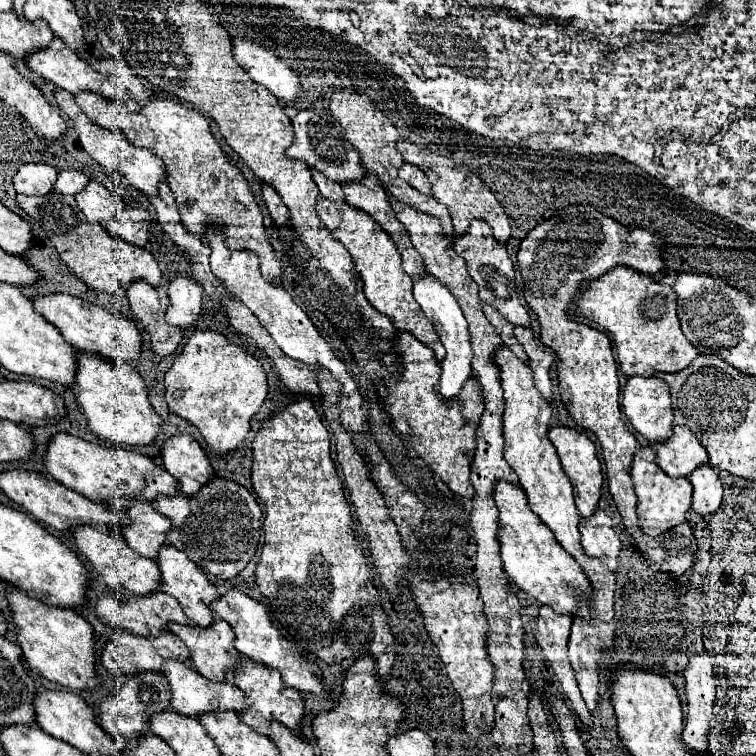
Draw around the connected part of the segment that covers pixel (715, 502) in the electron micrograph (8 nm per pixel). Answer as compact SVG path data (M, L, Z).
M709 465L699 467L689 475L689 481L693 485L691 509L699 517L715 515L717 509L721 507L721 497L723 497L723 487L721 487L717 471Z

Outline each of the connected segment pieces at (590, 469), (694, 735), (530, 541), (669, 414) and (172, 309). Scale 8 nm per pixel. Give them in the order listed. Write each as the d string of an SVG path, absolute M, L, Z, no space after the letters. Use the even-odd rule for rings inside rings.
M555 427L549 431L549 439L551 443L555 445L557 449L557 455L561 459L561 467L563 471L567 473L569 481L573 483L573 493L575 493L575 505L581 513L583 519L591 519L595 509L597 509L597 503L599 503L599 495L601 495L601 485L603 485L603 475L601 475L601 463L597 459L597 449L595 449L595 443L577 433L575 429L571 427Z
M707 653L693 655L693 659L689 661L689 667L685 667L685 679L677 685L677 691L679 691L681 703L683 703L683 711L687 713L683 741L695 753L717 755L715 753L717 743L713 743L713 729L717 729L717 711L721 711L721 707L713 707L713 703L717 703L717 679L713 679L713 663L709 663ZM705 671L711 673L711 677L703 675Z
M501 481L497 483L495 503L501 513L501 525L497 529L501 559L509 579L519 589L533 595L539 603L555 609L557 613L577 615L577 611L581 611L585 619L591 619L589 579L585 579L579 563L557 543L553 531L549 531L549 527L545 527L545 523L541 523L541 519L529 509L525 491L521 491L517 485Z
M629 377L625 391L623 391L623 413L639 431L643 437L647 437L651 443L661 443L673 435L673 407L671 407L671 395L669 385L659 377Z
M187 275L177 277L169 289L169 309L167 309L167 323L179 329L193 327L199 313L201 313L201 287Z

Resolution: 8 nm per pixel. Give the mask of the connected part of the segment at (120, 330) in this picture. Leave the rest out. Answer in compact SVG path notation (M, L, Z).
M65 293L37 295L37 299L33 299L33 305L37 313L41 313L51 325L55 325L65 341L71 343L75 349L97 353L111 361L135 361L141 355L141 335L135 323L123 315L115 315L107 309Z

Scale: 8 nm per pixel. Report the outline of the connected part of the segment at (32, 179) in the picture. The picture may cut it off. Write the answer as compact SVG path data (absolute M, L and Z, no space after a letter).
M25 163L13 177L17 193L47 195L57 181L57 169L43 163Z

